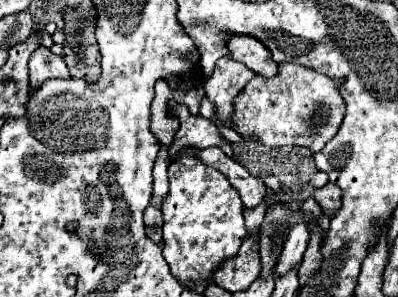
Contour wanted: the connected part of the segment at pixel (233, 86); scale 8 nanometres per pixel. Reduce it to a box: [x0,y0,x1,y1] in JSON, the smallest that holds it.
[204,57,255,125]

